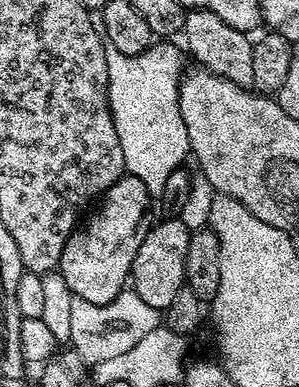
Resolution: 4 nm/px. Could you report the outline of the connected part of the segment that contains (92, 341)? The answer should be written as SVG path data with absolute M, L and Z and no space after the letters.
M133 288L123 289L112 303L88 303L88 299L71 296L70 310L66 313L66 321L70 324L69 344L76 351L80 351L80 359L84 359L87 366L93 367L96 363L104 363L121 355L124 351L136 347L148 331L159 328L160 310L148 307L140 295L134 293Z

